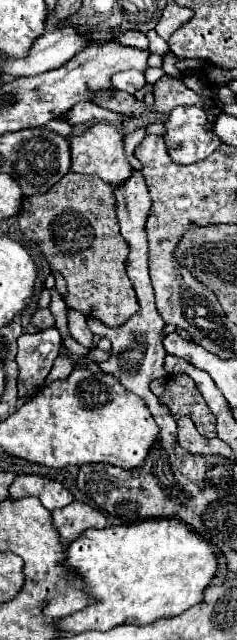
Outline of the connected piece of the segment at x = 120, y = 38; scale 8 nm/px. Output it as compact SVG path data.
M127 31L125 33L115 33L116 41L127 47L137 47L137 49L149 49L149 41L143 33L138 31Z

